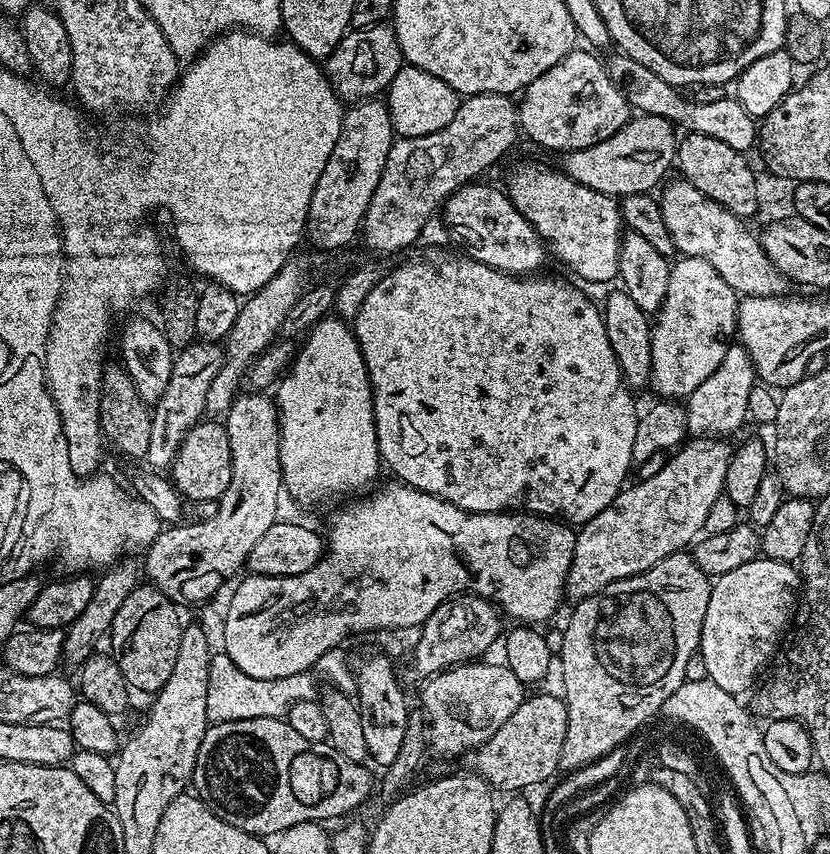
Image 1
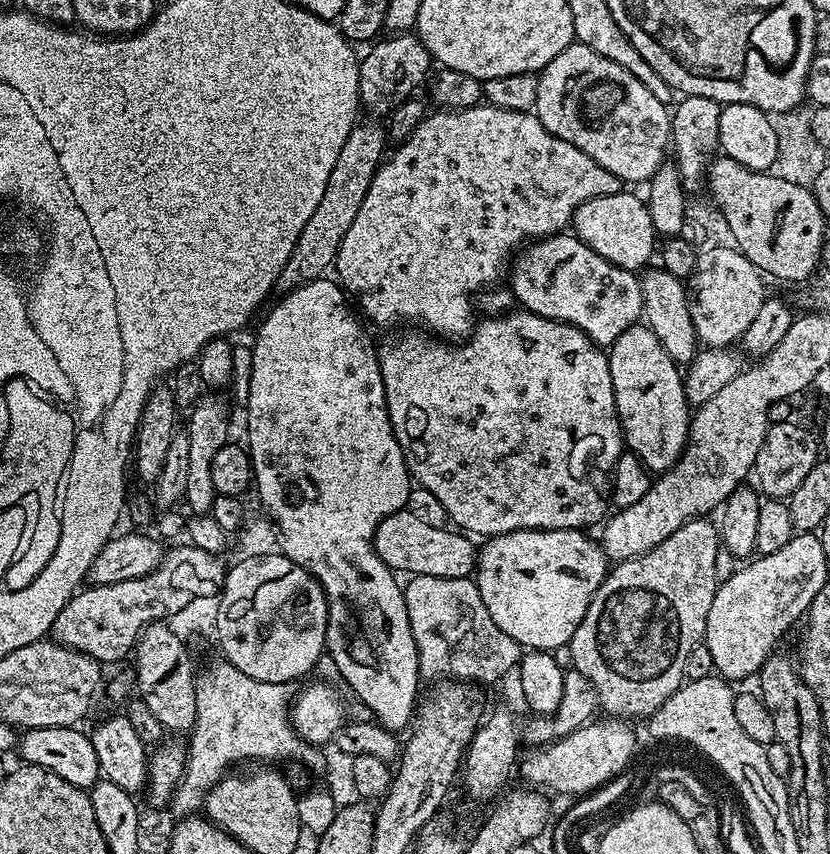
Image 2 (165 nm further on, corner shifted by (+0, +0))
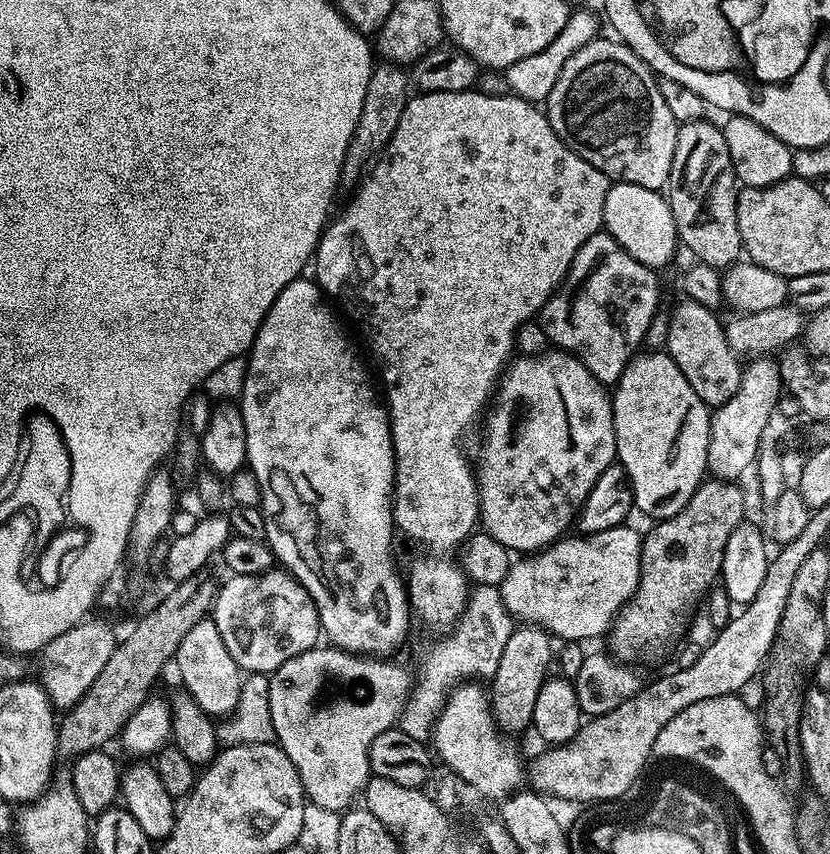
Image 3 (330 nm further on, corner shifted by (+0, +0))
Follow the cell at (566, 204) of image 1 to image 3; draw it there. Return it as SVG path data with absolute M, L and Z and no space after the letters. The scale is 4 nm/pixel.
M616 182L609 187L602 228L630 258L653 270L660 270L678 244L674 218L667 199L657 189L637 184Z

